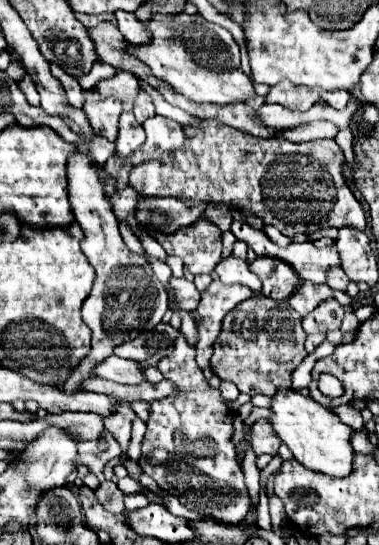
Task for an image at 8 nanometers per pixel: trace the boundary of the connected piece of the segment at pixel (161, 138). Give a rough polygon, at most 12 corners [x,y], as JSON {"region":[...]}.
{"region":[[155,115],[142,126],[147,140],[129,168],[183,146],[183,126]]}

